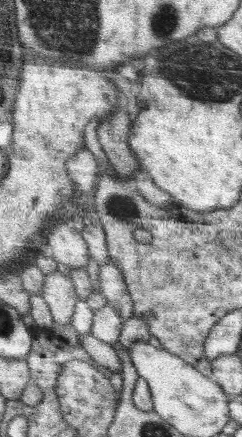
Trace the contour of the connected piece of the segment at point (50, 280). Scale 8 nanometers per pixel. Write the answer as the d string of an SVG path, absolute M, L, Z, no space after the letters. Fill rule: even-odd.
M55 271L45 277L42 298L47 302L52 320L59 325L69 325L77 299L74 283L61 272Z

